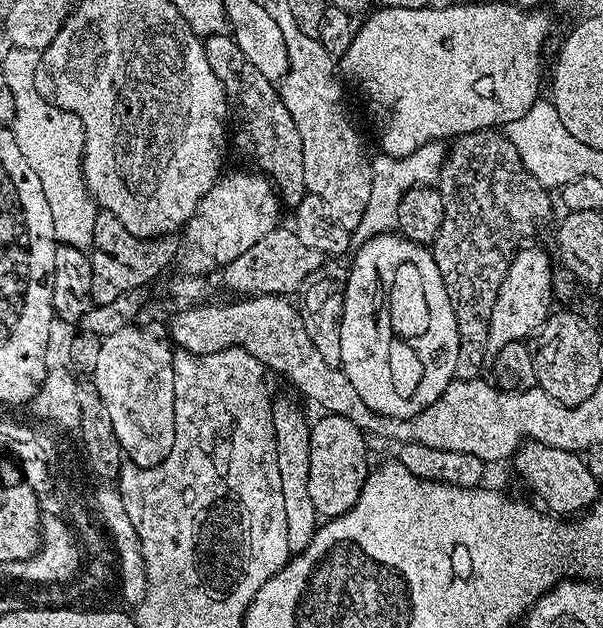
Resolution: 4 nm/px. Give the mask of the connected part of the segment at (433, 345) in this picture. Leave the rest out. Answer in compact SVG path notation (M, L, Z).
M395 231L380 233L374 237L368 237L362 242L359 254L355 262L349 265L347 275L347 292L344 294L343 323L342 323L342 351L340 353L341 368L347 378L357 387L361 399L375 413L383 417L412 417L417 415L425 407L434 403L445 391L445 387L451 381L456 380L461 369L461 358L459 356L459 314L457 306L447 288L447 281L441 275L441 271L435 262L434 252L426 244L411 241L410 238L400 235Z

